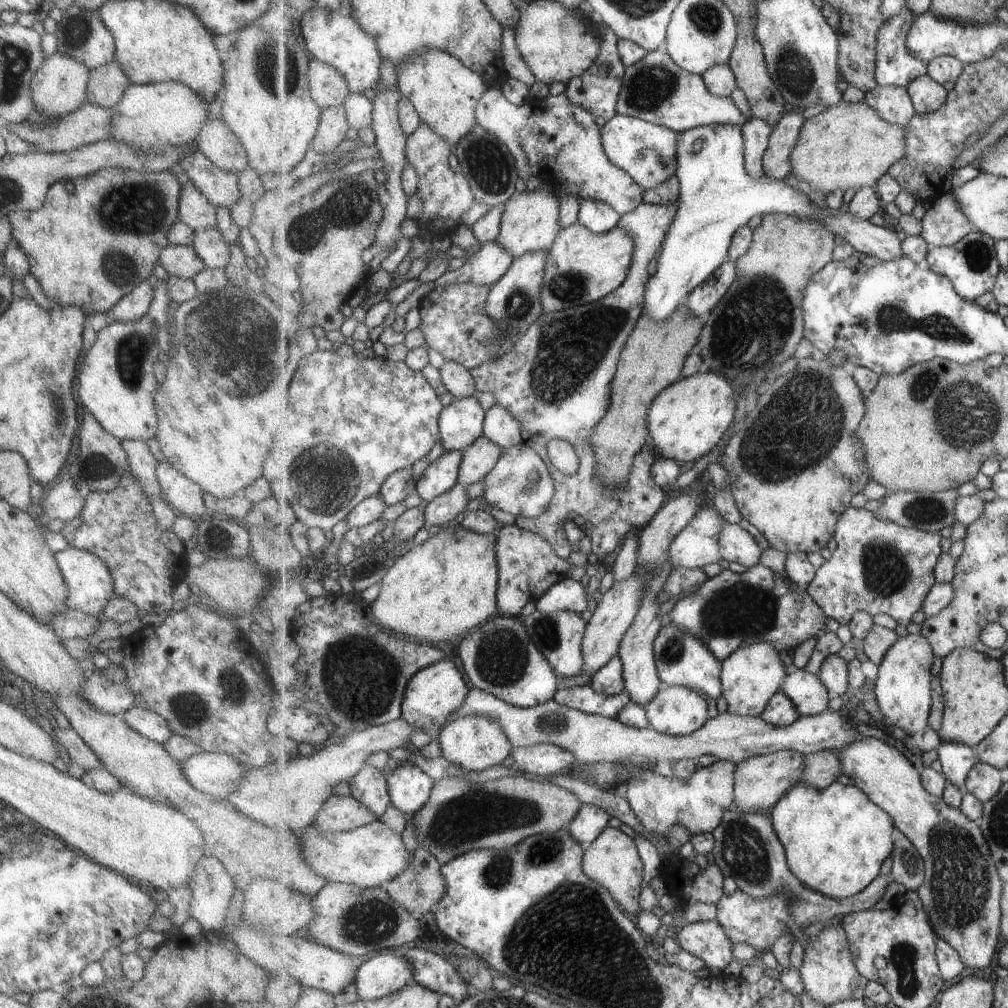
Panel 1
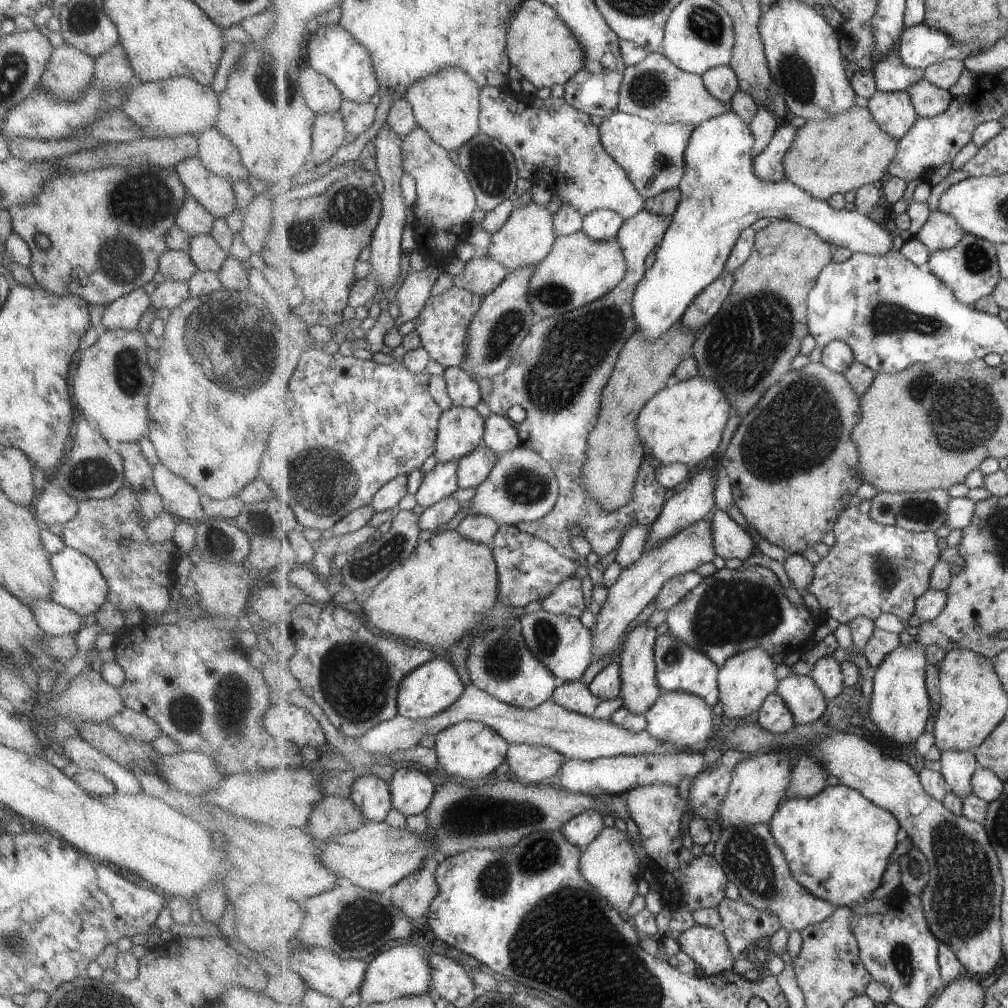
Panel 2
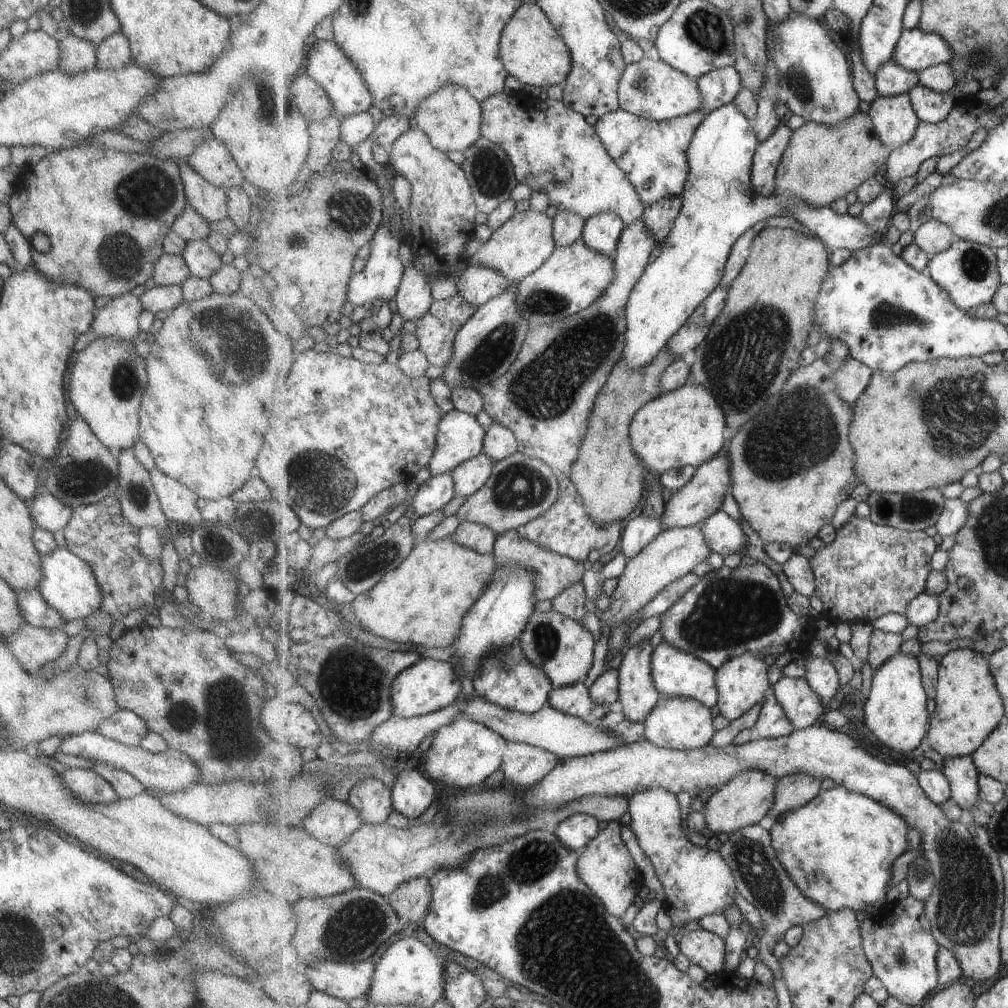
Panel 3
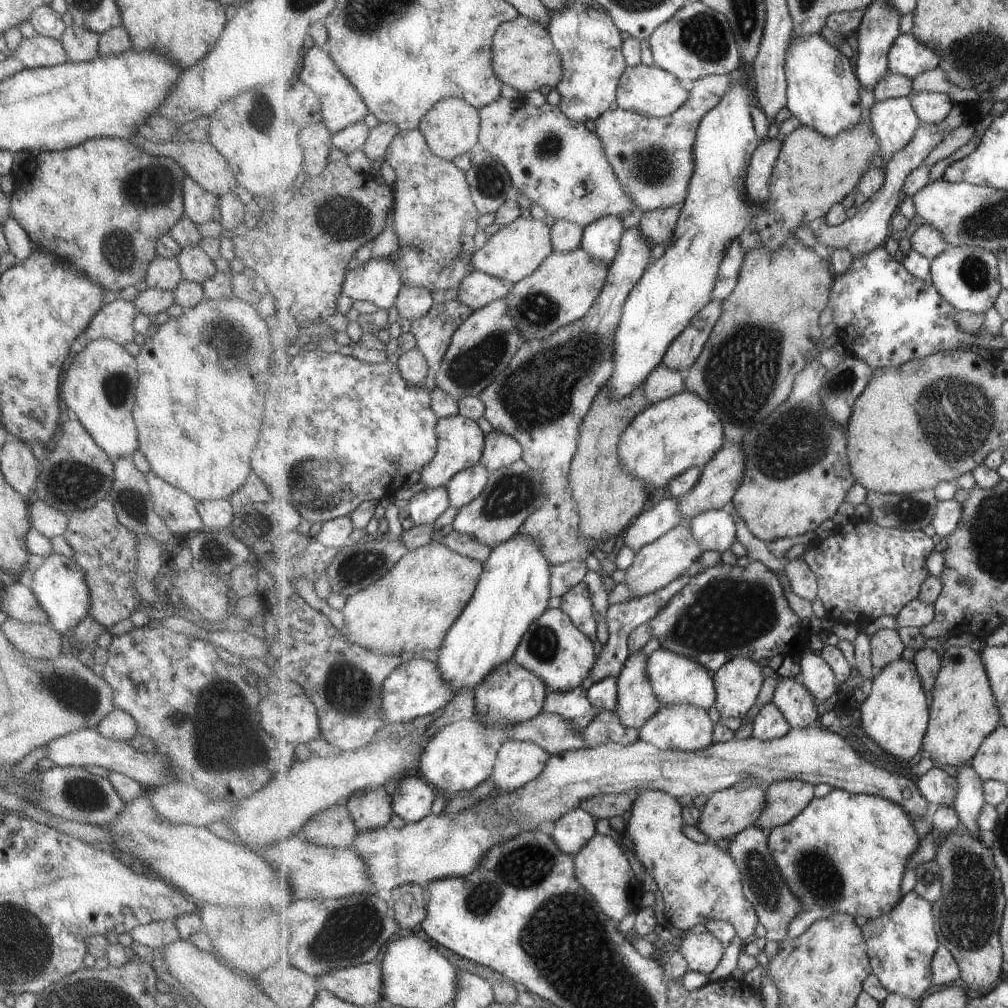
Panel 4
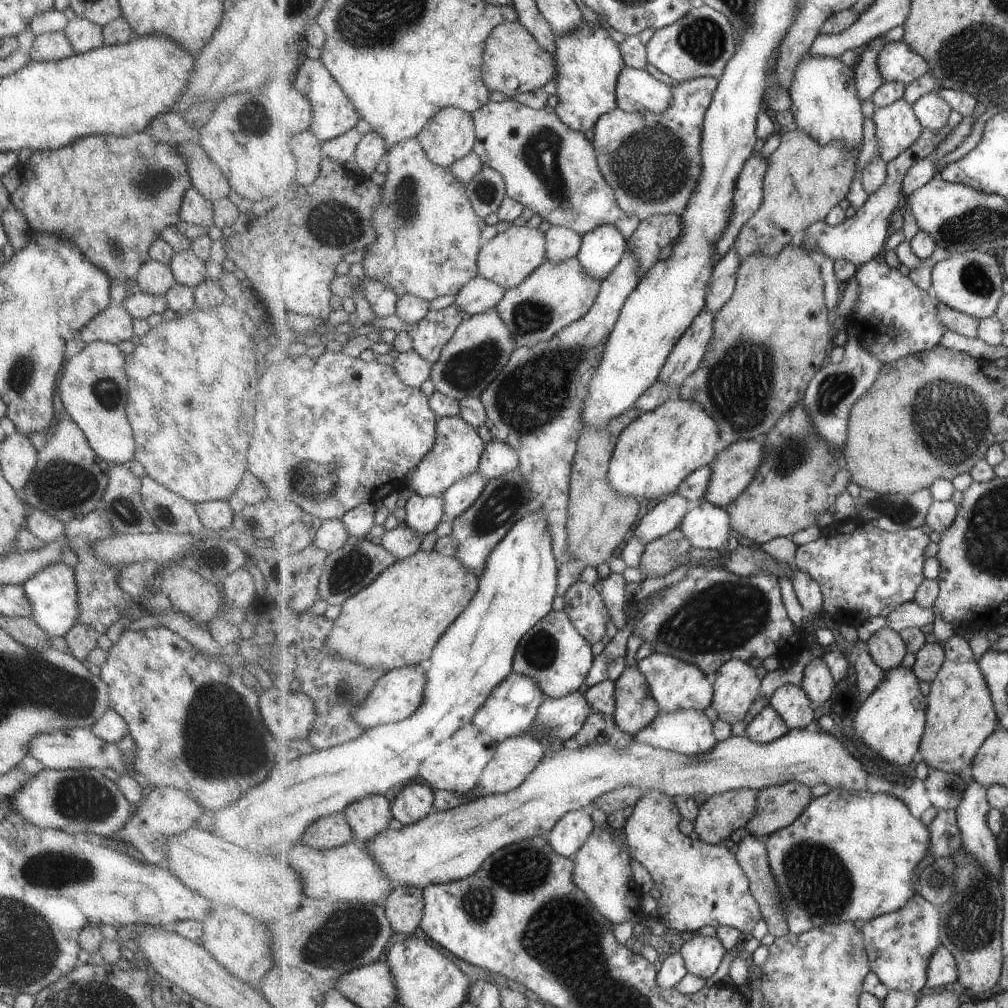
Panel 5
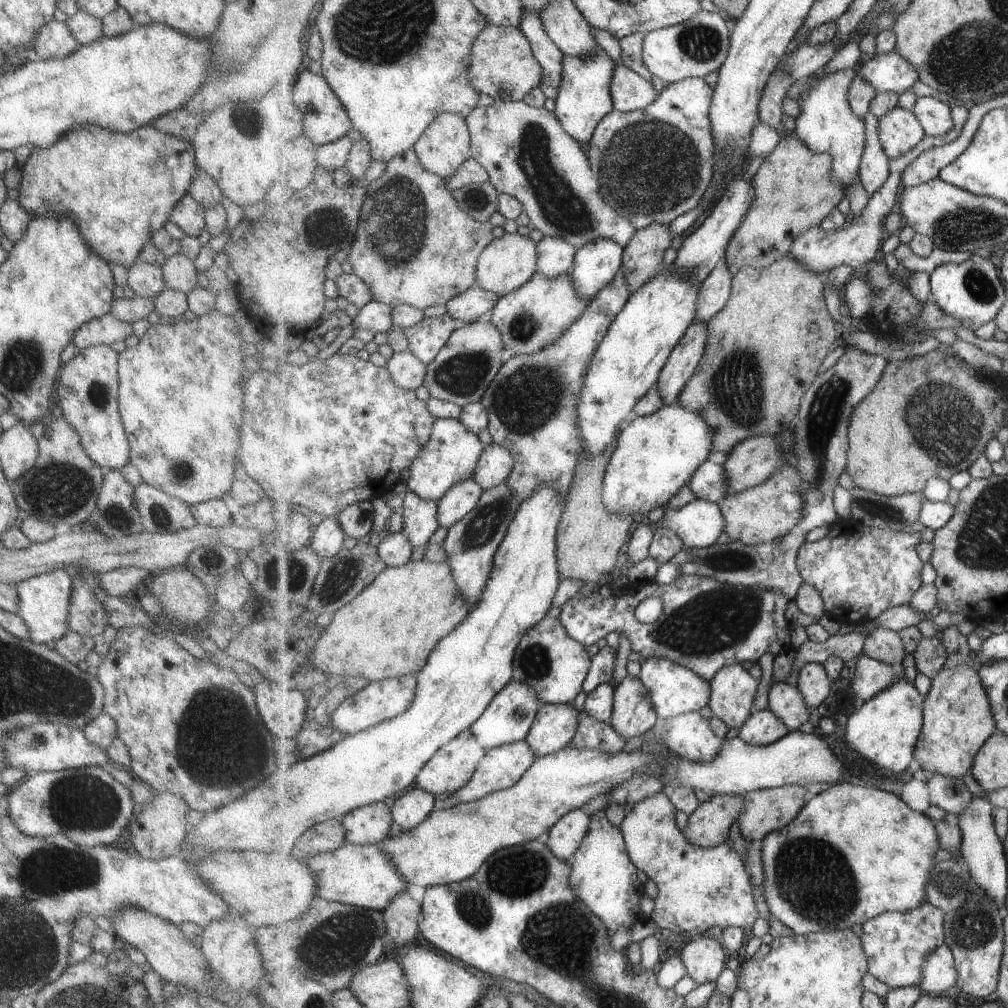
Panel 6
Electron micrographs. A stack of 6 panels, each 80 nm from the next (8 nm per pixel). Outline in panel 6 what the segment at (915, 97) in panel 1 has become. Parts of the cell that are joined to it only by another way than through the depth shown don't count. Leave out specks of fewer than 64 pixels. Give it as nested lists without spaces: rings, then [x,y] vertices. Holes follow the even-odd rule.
[[[933,96],[919,98],[913,107],[913,112],[922,122],[926,134],[932,137],[944,135],[954,127],[952,106]]]

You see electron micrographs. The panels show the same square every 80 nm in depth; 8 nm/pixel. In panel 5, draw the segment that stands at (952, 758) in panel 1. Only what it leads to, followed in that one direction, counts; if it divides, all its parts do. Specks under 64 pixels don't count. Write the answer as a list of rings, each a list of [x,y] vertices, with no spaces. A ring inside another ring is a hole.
[[[973,778],[968,784],[965,798],[955,811],[962,833],[962,847],[979,858],[979,862],[983,862],[989,872],[993,870],[993,876],[1003,882],[1003,858],[998,836],[987,824],[987,816],[992,808],[988,800],[988,788]]]

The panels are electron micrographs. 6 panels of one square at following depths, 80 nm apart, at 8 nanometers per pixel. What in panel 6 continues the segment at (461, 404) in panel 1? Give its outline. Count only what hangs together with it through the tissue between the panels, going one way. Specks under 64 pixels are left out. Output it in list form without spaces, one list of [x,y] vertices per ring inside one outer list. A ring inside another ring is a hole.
[[[443,419],[435,421],[429,444],[414,460],[405,476],[407,490],[427,501],[441,500],[447,491],[461,481],[473,479],[479,459],[486,449],[477,434],[472,433],[461,419]]]

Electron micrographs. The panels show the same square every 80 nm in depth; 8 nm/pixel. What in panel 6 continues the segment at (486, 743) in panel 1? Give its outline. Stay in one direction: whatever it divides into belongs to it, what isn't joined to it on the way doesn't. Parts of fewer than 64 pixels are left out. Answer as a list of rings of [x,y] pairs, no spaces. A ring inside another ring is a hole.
[[[471,729],[464,730],[457,738],[439,750],[423,767],[423,770],[418,772],[415,786],[424,788],[435,796],[443,793],[453,794],[467,786],[489,751],[490,748],[481,743]]]

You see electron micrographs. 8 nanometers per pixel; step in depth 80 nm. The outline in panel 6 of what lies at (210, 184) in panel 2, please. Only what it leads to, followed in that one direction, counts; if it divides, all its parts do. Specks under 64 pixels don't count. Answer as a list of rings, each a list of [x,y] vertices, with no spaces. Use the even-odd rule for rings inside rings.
[[[185,193],[169,213],[169,222],[181,227],[186,236],[197,236],[204,228],[204,210],[201,205]]]

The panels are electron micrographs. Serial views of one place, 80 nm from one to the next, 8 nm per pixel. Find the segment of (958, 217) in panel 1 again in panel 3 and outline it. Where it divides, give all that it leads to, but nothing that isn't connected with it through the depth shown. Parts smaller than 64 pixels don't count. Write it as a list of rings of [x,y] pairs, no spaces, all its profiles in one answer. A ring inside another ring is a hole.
[[[930,218],[916,230],[913,242],[923,248],[930,258],[933,258],[936,254],[949,250],[955,240],[957,238],[951,226],[943,224],[941,220]]]

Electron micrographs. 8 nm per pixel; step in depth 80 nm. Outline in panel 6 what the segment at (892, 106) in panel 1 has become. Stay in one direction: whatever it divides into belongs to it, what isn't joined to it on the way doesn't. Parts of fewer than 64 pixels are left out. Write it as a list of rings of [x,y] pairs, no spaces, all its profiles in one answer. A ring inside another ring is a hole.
[[[899,104],[879,119],[878,131],[890,160],[913,150],[927,135],[918,116]]]

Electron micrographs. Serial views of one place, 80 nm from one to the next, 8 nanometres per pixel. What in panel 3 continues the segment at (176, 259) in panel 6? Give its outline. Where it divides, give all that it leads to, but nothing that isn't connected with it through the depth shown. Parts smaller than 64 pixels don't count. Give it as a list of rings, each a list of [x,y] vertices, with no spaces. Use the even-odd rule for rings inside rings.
[[[205,239],[186,242],[180,256],[189,270],[189,277],[209,278],[222,266],[220,255],[211,252]]]

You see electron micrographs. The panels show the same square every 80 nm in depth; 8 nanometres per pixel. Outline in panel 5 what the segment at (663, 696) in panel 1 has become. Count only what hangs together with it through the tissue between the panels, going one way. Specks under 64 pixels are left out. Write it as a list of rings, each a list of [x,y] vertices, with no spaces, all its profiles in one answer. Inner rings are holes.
[[[693,709],[675,710],[671,713],[662,712],[654,722],[651,722],[651,725],[639,730],[636,736],[636,742],[641,744],[679,752],[687,756],[707,754],[719,744],[714,734],[713,722],[707,718],[707,714],[703,710]]]

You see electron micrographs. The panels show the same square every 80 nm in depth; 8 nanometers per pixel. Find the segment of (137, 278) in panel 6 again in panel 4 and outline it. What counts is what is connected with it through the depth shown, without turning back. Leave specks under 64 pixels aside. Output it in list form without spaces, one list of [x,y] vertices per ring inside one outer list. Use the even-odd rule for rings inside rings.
[[[153,257],[144,274],[149,289],[173,290],[183,280],[177,261],[174,258]]]

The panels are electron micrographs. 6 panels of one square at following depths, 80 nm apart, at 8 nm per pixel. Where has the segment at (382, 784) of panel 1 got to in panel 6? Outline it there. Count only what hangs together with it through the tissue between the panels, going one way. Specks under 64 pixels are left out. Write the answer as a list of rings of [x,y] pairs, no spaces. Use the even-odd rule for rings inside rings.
[[[383,801],[356,808],[342,818],[349,843],[379,845],[393,828],[392,810]]]

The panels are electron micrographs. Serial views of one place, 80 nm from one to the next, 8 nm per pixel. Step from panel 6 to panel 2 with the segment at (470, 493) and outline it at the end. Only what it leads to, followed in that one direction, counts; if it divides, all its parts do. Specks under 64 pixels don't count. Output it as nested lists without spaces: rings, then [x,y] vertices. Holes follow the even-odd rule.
[[[481,445],[466,457],[460,458],[458,483],[460,488],[477,488],[487,480],[500,455],[487,445]]]

